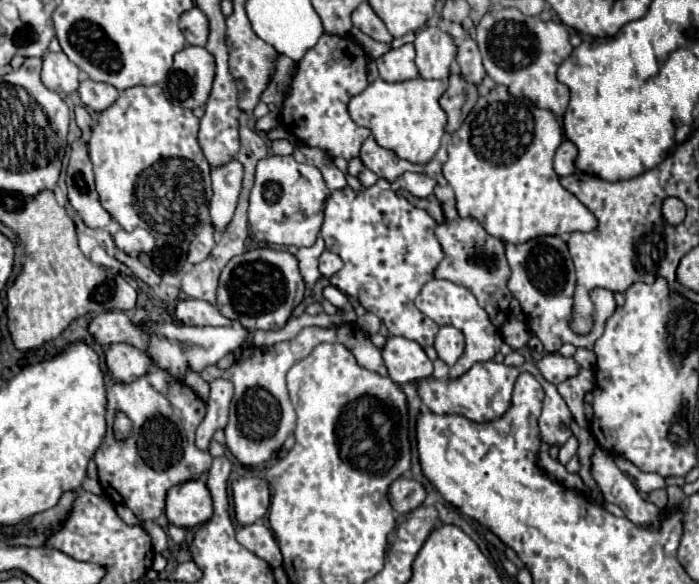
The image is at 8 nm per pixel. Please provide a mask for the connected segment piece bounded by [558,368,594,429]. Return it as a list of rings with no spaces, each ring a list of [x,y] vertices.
[[[584,368],[576,376],[564,380],[558,386],[558,392],[566,400],[566,404],[568,404],[570,412],[572,412],[574,420],[584,429],[589,428],[589,422],[584,418],[582,404],[584,404],[584,394],[588,390],[592,390],[592,388],[594,388],[594,372],[592,370],[584,370]]]

